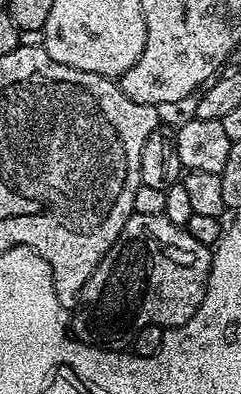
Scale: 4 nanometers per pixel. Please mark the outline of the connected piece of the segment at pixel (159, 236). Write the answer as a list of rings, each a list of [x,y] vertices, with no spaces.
[[[132,214],[125,229],[121,229],[117,241],[111,246],[109,253],[103,255],[93,277],[89,277],[79,294],[79,301],[69,319],[70,330],[76,339],[90,347],[123,349],[134,340],[135,334],[150,323],[164,329],[185,325],[185,321],[189,321],[189,317],[197,313],[205,297],[211,272],[211,253],[212,248],[201,245],[197,237],[190,235],[184,228],[173,225],[173,221],[162,214],[153,217]]]

